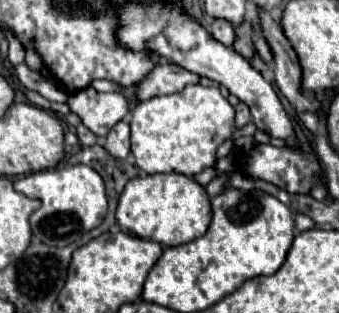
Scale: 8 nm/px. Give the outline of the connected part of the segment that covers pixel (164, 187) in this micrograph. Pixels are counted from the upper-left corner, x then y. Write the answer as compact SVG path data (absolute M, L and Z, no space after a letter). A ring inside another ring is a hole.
M170 172L132 178L118 202L116 220L124 232L136 234L164 246L178 246L202 236L212 220L212 206L206 188L194 178Z

